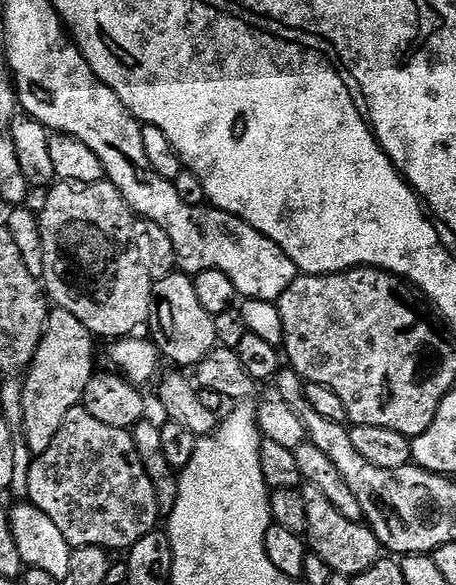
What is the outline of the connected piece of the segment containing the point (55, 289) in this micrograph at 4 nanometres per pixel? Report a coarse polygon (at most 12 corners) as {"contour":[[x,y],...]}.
{"contour":[[58,181],[38,218],[45,296],[95,338],[150,320],[136,214]]}

